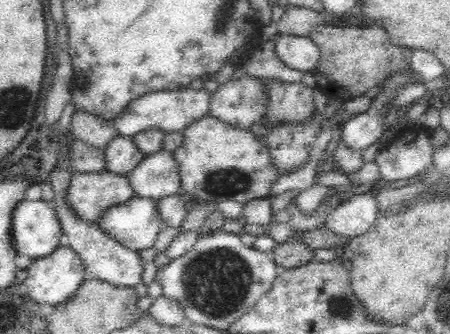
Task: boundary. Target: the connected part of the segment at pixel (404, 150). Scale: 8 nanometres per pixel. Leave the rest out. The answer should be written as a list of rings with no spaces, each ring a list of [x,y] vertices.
[[[418,136],[410,143],[391,142],[386,149],[380,149],[375,158],[380,170],[380,182],[410,179],[428,167],[433,157],[429,139]]]

